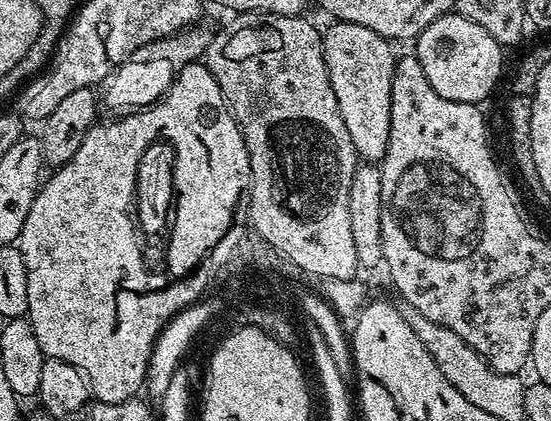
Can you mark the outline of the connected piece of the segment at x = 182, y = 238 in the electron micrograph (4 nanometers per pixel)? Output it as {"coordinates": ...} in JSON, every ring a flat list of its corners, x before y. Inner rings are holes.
{"coordinates":[[201,61,190,62,177,71,174,85,170,87,168,100,159,100,144,110,131,112,118,122,110,122,107,126,101,126,101,124,91,126,84,144,80,144,80,152,76,152,76,156,65,162,63,166,57,167,51,173,54,175,47,182,45,179,44,185,34,197,34,203,28,212,28,220,24,220,20,239,24,264,28,268,26,312,32,324,32,332,36,332,36,340,42,342,42,352,47,358,64,360,86,377,93,397,98,402,126,402,143,389,146,369,150,363,150,353,154,350,158,335,166,327,166,323,176,317,181,310,185,310,188,305,185,288,177,286,174,281,184,277,185,274,192,273,198,265,203,265,204,256,216,248,230,226,235,224,234,209,238,206,238,197,241,194,243,197,250,185,250,157,242,129,238,127,238,122,234,119,225,96,220,92,220,84,216,84,212,72],[153,146,158,149,154,158,146,154,146,150,152,149],[142,178,146,178,146,206,158,214,142,214,138,218,137,190]]}

